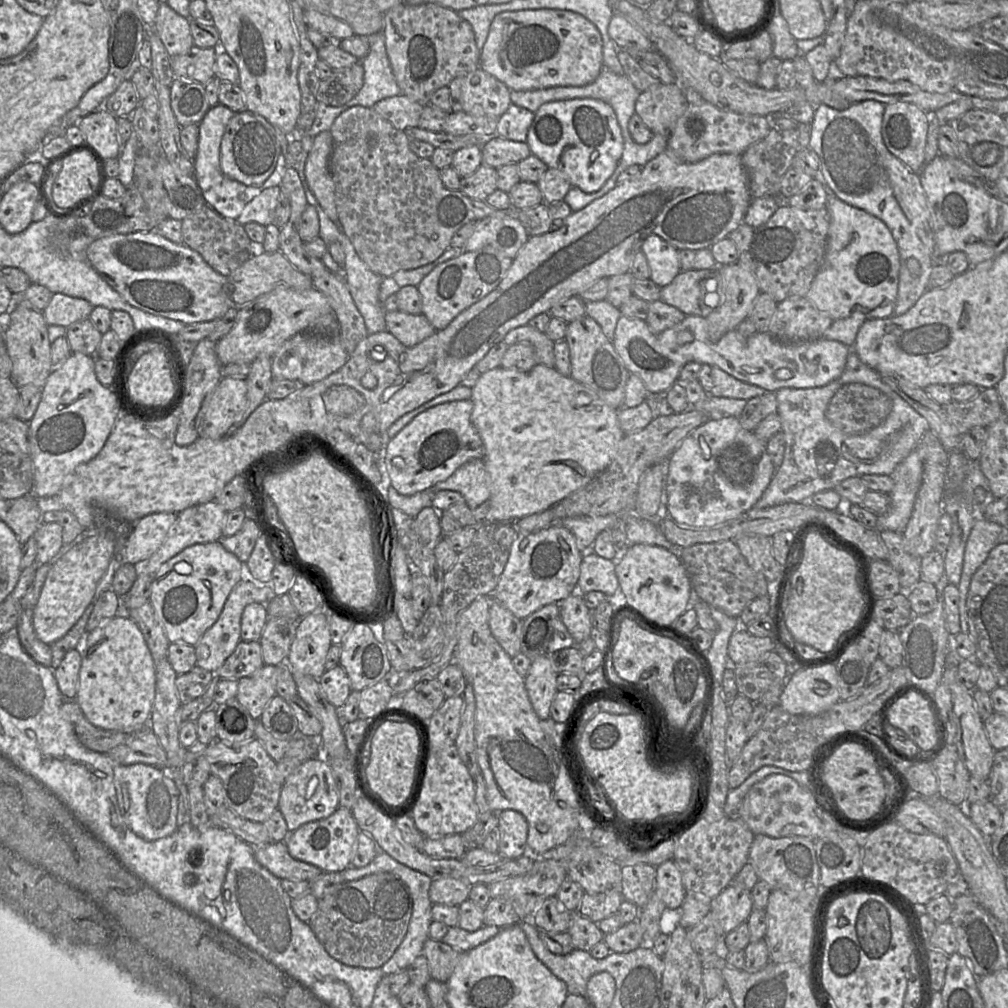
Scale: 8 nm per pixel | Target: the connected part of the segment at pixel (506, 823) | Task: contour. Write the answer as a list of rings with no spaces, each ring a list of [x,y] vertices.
[[[514,810],[498,813],[498,845],[502,858],[516,859],[528,853],[528,824],[522,814]]]

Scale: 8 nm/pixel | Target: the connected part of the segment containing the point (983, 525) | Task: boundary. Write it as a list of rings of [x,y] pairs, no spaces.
[[[984,520],[975,521],[966,542],[963,558],[961,578],[957,587],[959,589],[959,614],[961,632],[968,631],[967,594],[971,577],[984,563],[989,552],[998,544],[998,537],[1004,528]]]

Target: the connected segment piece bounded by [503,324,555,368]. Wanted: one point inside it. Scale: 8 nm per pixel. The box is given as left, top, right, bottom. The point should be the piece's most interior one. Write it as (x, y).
(543, 346)

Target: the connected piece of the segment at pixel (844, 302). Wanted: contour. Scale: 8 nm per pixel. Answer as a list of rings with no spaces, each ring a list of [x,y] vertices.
[[[828,192],[826,207],[830,218],[827,249],[822,265],[807,293],[807,299],[833,320],[847,318],[856,311],[863,313],[867,319],[893,316],[898,293],[900,256],[891,231],[879,218],[845,203],[831,192]]]

